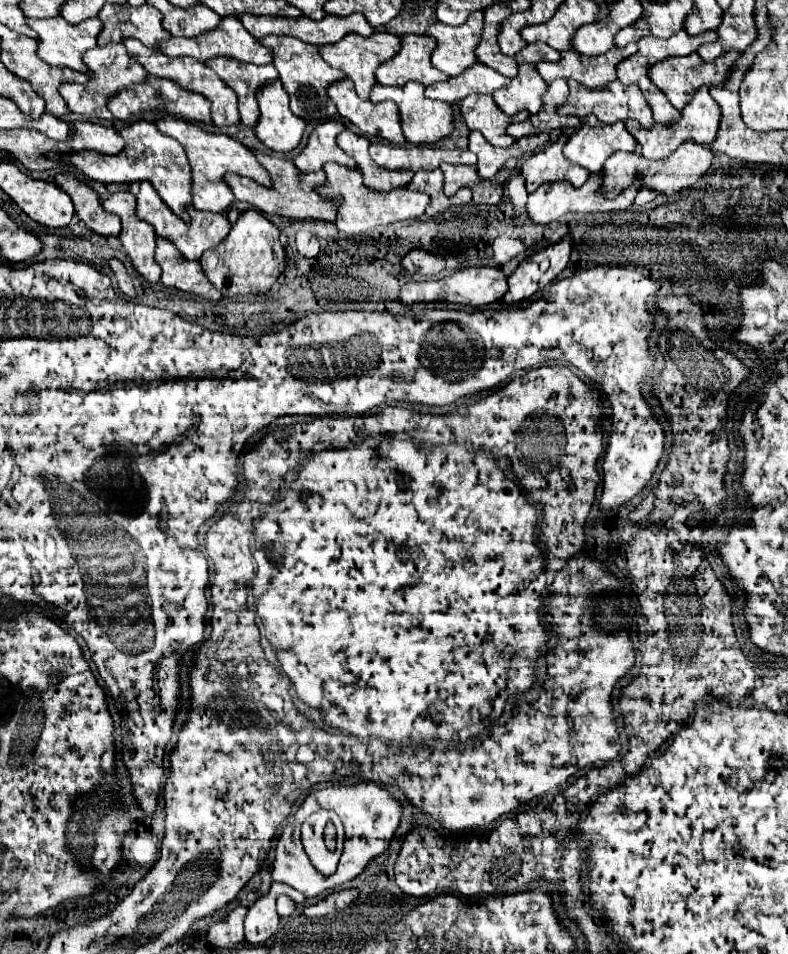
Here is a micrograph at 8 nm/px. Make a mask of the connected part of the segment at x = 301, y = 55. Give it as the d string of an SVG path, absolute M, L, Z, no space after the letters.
M268 36L268 38L262 38L260 44L274 50L274 66L280 74L284 90L290 96L290 110L300 118L308 118L314 112L324 110L324 106L328 102L328 86L332 86L332 82L346 78L342 70L336 70L322 60L318 46L312 46L308 42L300 42L298 38Z

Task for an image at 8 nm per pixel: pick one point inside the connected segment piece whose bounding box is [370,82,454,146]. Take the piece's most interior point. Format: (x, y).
(425, 121)

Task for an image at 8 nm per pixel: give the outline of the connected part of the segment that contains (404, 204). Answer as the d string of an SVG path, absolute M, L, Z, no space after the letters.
M326 162L324 172L326 172L326 184L318 192L324 198L342 196L342 206L338 208L338 216L336 216L336 228L344 236L358 236L358 234L370 232L376 226L386 226L386 224L394 224L408 218L420 218L430 202L428 194L412 192L408 188L398 188L390 192L372 192L362 184L360 172L348 170L336 162Z

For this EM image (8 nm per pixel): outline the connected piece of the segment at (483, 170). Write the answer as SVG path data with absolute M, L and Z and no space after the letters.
M470 132L470 150L478 156L478 174L486 180L494 178L494 174L508 160L508 150L492 146L480 132Z

